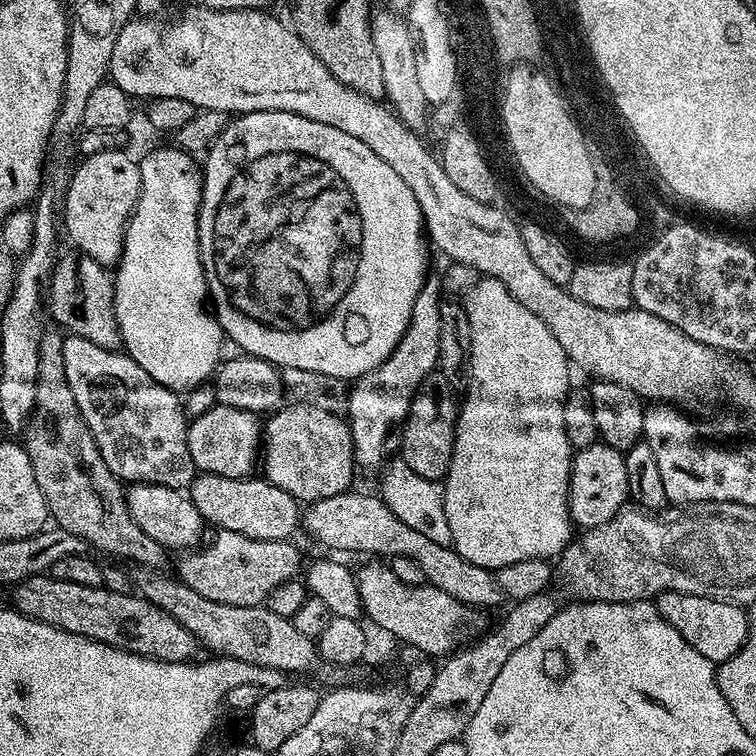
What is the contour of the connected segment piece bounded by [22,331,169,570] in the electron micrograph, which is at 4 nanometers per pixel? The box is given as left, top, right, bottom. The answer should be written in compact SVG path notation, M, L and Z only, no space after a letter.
M45 331L40 337L36 404L22 432L22 443L34 466L38 490L46 498L49 517L85 545L93 544L98 551L105 552L108 558L129 560L129 565L141 568L163 569L169 553L154 538L142 534L138 522L130 518L125 489L110 466L102 462L94 434L90 434L90 426L86 426L78 402L74 402L74 390L70 390L66 368L62 366L64 336L56 332Z

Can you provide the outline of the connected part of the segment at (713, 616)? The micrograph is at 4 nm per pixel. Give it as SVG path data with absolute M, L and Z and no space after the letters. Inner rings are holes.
M664 592L654 600L658 614L698 650L706 659L719 662L729 660L740 648L748 637L748 613L739 604L727 604L701 596L687 596L681 592Z

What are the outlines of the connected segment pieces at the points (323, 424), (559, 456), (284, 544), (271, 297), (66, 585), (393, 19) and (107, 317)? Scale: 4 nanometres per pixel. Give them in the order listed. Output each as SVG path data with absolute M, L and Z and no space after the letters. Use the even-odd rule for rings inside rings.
M295 402L289 405L273 411L263 421L263 478L305 505L349 491L353 487L352 475L357 475L358 469L347 419L318 406Z
M480 278L467 293L468 300L463 301L466 314L470 318L470 374L468 386L462 396L462 403L458 408L456 417L456 437L452 447L452 457L448 467L448 475L444 477L444 509L446 510L446 522L450 525L448 539L451 547L466 562L474 562L474 566L498 569L502 566L510 566L510 562L522 562L526 558L538 558L539 560L551 561L559 557L560 553L572 543L574 539L574 525L572 511L568 509L568 483L572 473L572 457L574 449L566 438L566 426L562 422L564 413L564 399L570 391L568 384L568 368L570 361L568 355L558 346L558 338L550 334L546 322L542 318L534 318L522 302L518 302L495 278Z
M221 531L215 535L212 541L209 539L203 546L185 551L181 555L184 557L180 560L178 571L181 582L197 594L202 594L202 598L210 598L210 602L222 602L226 606L263 605L270 590L301 575L300 552L287 539L262 541L246 534Z
M245 112L229 119L221 133L209 145L203 159L205 159L202 160L204 181L202 182L202 198L200 199L200 213L198 214L198 246L200 247L200 257L204 267L204 277L208 283L210 304L225 337L229 341L233 340L240 347L237 349L241 353L262 358L266 362L275 364L281 370L285 368L310 370L318 374L330 374L330 378L338 378L345 382L355 382L360 377L370 374L382 362L386 362L386 358L390 358L390 354L398 346L398 342L410 322L414 302L418 298L426 279L424 271L428 268L428 256L424 253L424 244L426 245L424 215L420 213L418 198L414 198L414 190L410 190L410 186L406 186L406 182L402 182L402 178L398 178L398 174L394 174L393 168L386 166L386 162L382 162L382 158L378 158L378 154L374 154L374 150L370 150L370 146L366 146L366 142L358 142L358 138L350 138L350 134L342 134L342 130L338 130L334 126L326 126L322 122L314 122L310 118L302 118L298 114L290 114L289 112Z
M45 574L26 578L11 592L11 607L23 616L130 654L182 664L191 661L198 649L198 641L190 630L186 630L186 626L166 614L166 610L154 606L154 602L131 591L115 592L103 586L78 586L78 582L66 582Z
M373 11L370 19L374 50L378 50L378 62L382 62L384 96L392 111L399 116L400 121L413 132L420 134L428 124L430 105L422 94L421 87L418 86L417 67L414 66L414 42L411 41L411 34L408 33L405 17L395 11L383 11Z
M71 254L55 261L54 267L50 272L50 279L46 284L46 308L52 311L52 316L61 324L59 327L65 333L77 336L78 338L87 338L94 342L94 346L111 348L113 350L121 347L120 331L118 322L114 314L114 276L105 265L94 262L94 258L83 254Z

